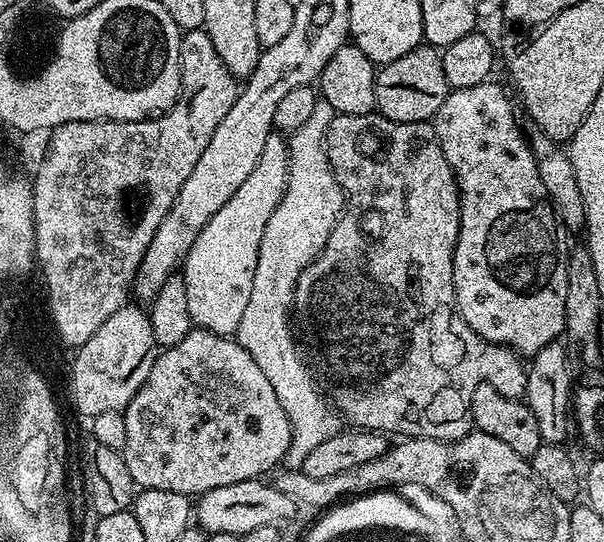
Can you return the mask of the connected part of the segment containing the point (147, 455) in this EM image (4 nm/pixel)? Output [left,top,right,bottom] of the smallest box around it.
[122,329,292,497]

